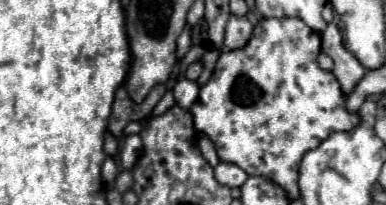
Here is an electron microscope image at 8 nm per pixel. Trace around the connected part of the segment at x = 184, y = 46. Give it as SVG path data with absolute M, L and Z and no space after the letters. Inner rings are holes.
M186 27L186 29L182 31L182 35L178 37L178 49L176 49L178 59L182 59L182 57L188 53L190 45L192 45L192 41L190 41L190 27Z

